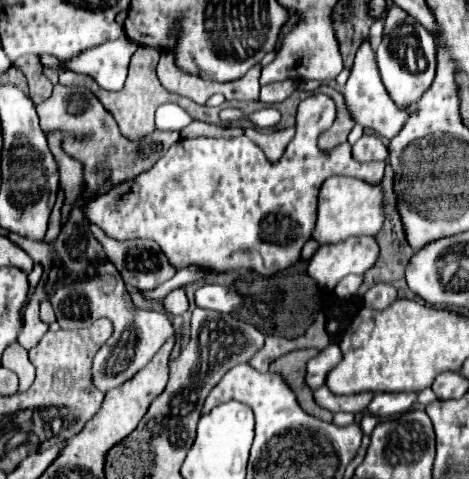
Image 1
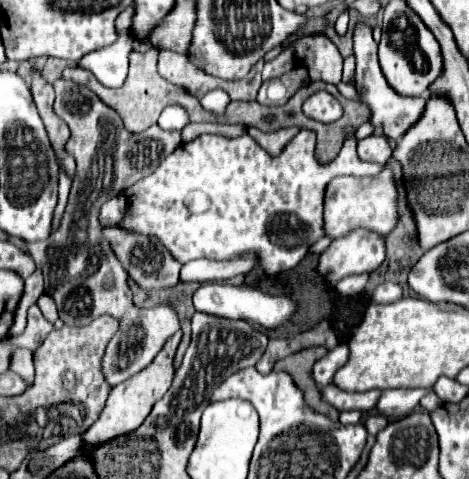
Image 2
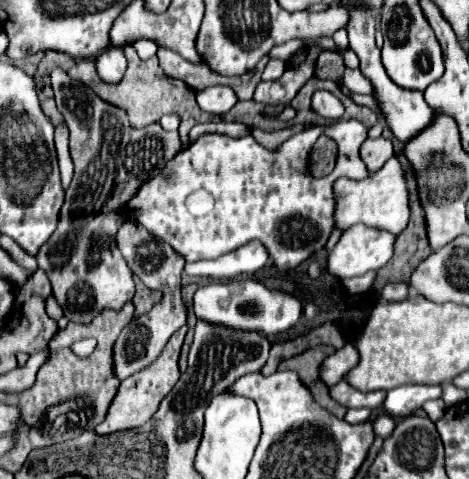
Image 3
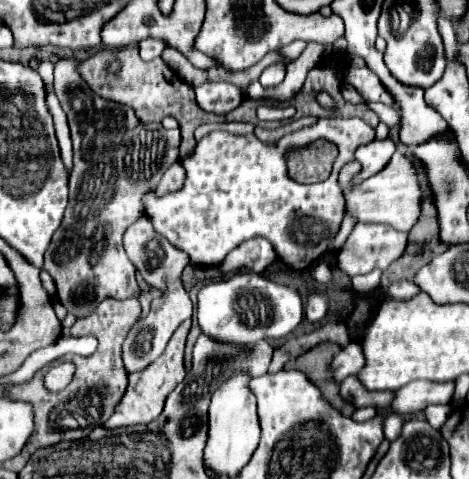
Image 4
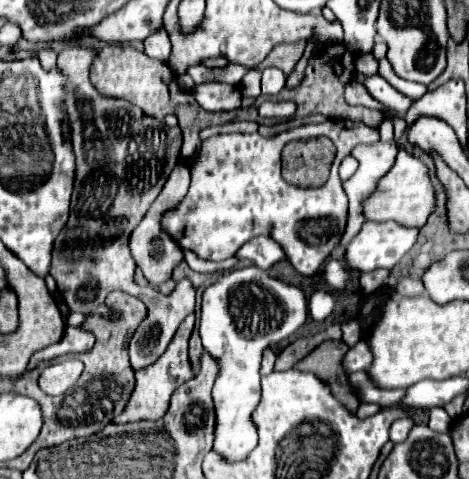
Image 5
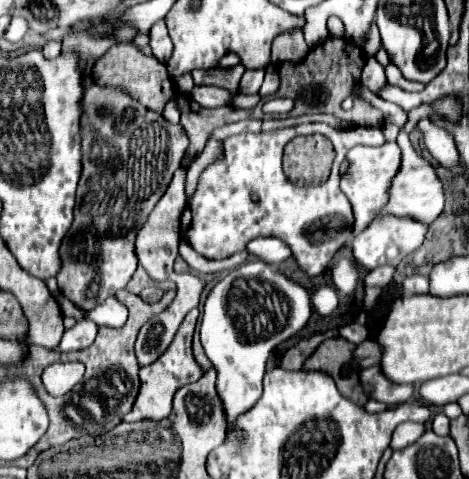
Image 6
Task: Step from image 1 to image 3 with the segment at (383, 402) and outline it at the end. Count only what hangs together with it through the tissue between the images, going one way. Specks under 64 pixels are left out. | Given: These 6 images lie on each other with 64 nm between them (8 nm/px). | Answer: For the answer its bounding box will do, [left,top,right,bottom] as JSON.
[382,386,440,418]

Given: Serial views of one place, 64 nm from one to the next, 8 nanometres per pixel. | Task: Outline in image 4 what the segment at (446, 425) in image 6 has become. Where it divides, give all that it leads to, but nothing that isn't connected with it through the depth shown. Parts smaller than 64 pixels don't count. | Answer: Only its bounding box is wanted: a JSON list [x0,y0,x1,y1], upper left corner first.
[426,404,450,428]

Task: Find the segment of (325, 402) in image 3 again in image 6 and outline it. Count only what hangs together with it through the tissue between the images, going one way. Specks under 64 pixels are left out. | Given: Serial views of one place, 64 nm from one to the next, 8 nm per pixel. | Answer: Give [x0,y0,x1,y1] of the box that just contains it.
[304,338,366,406]

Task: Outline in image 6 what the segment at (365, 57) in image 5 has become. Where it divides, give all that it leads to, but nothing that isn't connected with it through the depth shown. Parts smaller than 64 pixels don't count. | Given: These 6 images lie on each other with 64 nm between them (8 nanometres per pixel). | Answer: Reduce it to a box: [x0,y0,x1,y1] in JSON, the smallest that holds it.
[362,54,386,94]

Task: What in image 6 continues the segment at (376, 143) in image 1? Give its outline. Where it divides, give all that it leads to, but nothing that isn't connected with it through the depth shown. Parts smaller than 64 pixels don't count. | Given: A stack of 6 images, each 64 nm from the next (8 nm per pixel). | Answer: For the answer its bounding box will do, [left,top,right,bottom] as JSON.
[340,142,400,236]

